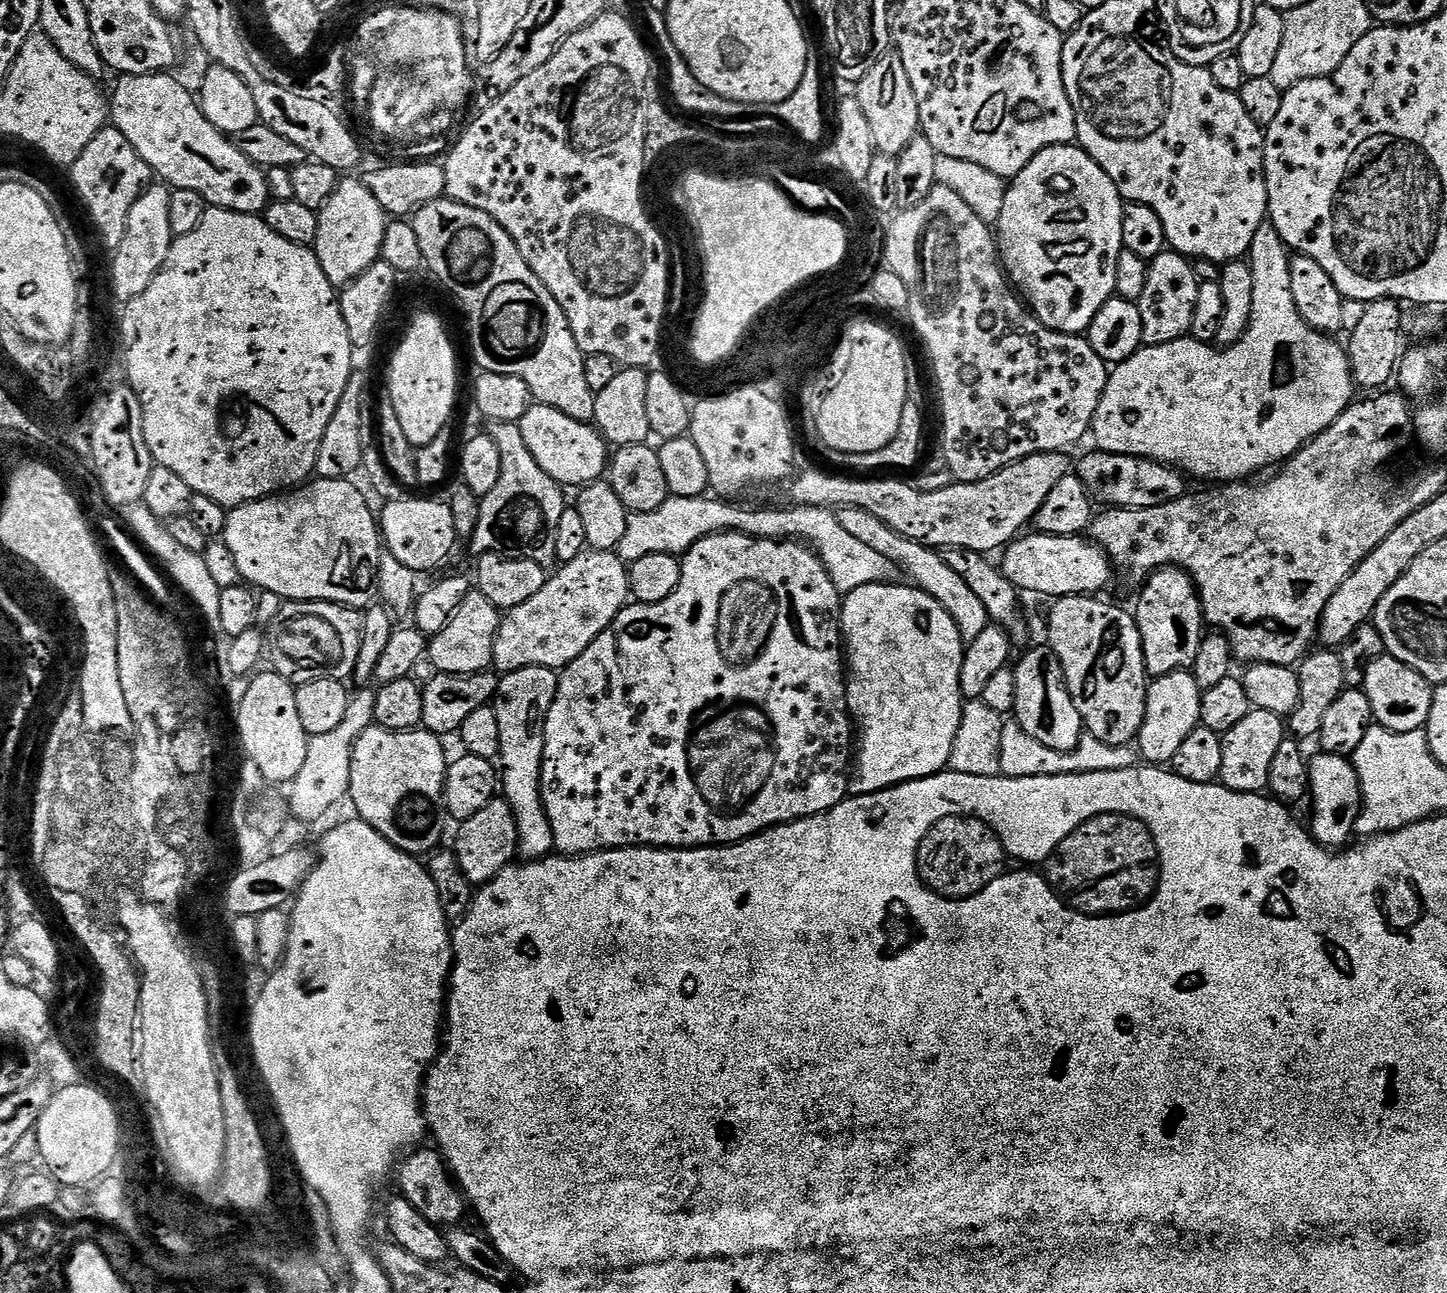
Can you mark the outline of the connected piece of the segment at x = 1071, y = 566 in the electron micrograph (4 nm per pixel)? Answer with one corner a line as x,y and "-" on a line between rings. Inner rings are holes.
1033,531
1029,534
1021,535
1012,541
1007,548
1003,549
1002,557
1004,561
999,562
1000,572
1009,580
1013,586
1021,593
1033,592
1036,596
1052,596
1059,598
1061,596
1092,596
1100,594
1104,587
1112,580
1114,565
1108,559
1107,552
1099,548
1097,544
1092,543
1091,539
1079,536
1051,536
1045,532

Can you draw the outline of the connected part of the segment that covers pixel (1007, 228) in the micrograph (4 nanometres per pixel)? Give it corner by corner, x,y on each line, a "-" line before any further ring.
1075,143
1059,144
1058,146
1050,146
1046,150
1042,150
1008,184
1006,202
1002,202
1002,214
1000,215
998,225
998,251
1002,267
1009,281
1022,293
1023,299
1026,301
1032,315
1036,319
1041,320
1047,328
1053,328
1055,332
1087,333
1090,322
1094,322
1094,314
1098,314
1098,310
1102,310
1102,306
1107,300
1113,299
1116,291
1118,254
1124,251
1124,243
1122,242
1122,214
1124,213
1125,203
1124,197
1121,196
1116,188
1116,183
1108,177
1106,170
1102,170
1102,166
1098,166
1098,162
1094,162
1090,158
1090,154

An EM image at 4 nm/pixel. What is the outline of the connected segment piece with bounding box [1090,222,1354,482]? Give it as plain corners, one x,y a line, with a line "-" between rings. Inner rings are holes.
1265,222
1254,234
1254,242
1250,246
1247,259
1252,266
1254,274
1254,306
1250,314
1250,326
1246,334
1238,343
1231,344
1229,348
1219,348
1212,344
1204,344
1201,340
1185,338
1166,342
1165,344
1149,344
1142,346
1130,358
1111,369
1108,385
1098,402
1098,410
1092,419
1090,429
1091,439
1096,439
1097,449
1113,452
1115,456
1134,456
1142,460
1160,460
1163,464
1178,466
1180,471
1189,477
1197,476
1204,482
1240,482
1245,478
1252,478
1255,472
1268,468
1271,464
1283,465
1295,452
1299,452
1305,444
1310,443
1315,436
1322,434
1336,419
1341,416
1348,405
1353,403
1354,385
1352,382
1352,367
1348,361
1345,345
1340,344
1331,335
1314,330
1304,321
1302,314
1294,306
1294,294
1290,290
1290,259
1289,249
1284,239
1273,229
1271,223

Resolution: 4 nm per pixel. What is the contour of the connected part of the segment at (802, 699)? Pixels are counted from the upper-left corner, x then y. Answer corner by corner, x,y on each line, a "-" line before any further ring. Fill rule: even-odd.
716,532
716,533
715,533
715,534
713,534
713,535
712,535
712,536
707,536
707,537
706,537
706,538
702,538
702,539
701,539
701,540
700,540
700,541
699,541
699,542
697,542
697,543
696,543
696,544
695,544
695,545
694,545
694,547
693,547
693,548
692,548
692,549
691,549
691,550
690,550
690,551
688,551
688,552
685,552
685,553
684,553
684,555
683,555
683,557
682,557
682,559
681,559
681,562
680,562
680,565
681,565
681,566
682,566
682,578
681,578
681,579
680,579
680,585
679,585
679,586
678,586
678,590
674,590
674,594
670,594
670,598
662,598
662,602
654,602
654,603
653,603
653,604
637,604
637,603
635,603
635,602
632,602
632,603
629,603
629,604
628,604
628,605
627,605
627,606
626,606
626,607
624,607
624,608
623,608
623,610
621,610
621,612
619,612
619,613
618,613
618,615
616,615
616,617
615,617
615,618
614,618
614,622
613,622
613,623
612,623
612,625
610,625
610,626
609,626
609,627
608,627
608,628
607,628
607,629
606,629
606,630
602,630
602,634
598,634
598,638
594,638
594,642
590,642
590,646
586,646
586,650
585,650
585,651
584,651
584,652
583,652
583,654
582,654
582,655
581,655
581,656
580,656
580,657
579,657
579,658
578,658
578,659
577,659
577,660
575,660
575,661
574,661
574,662
570,662
570,663
569,663
569,664
568,664
568,666
567,666
567,668
565,668
565,669
563,669
563,671
561,671
561,672
560,672
560,673
559,673
559,677
560,677
560,685
559,685
559,686
558,686
558,690
557,690
557,691
556,691
556,697
555,697
555,698
554,698
554,702
553,702
553,703
552,703
552,705
551,705
551,706
550,706
550,710
549,710
549,711
548,711
548,717
547,717
547,718
546,718
546,719
544,719
544,769
543,769
543,770
542,770
542,774
541,774
541,775
540,775
540,793
541,793
541,794
542,794
542,802
543,802
543,803
544,803
544,809
545,809
545,810
546,810
546,814
547,814
547,815
548,815
548,817
549,817
549,818
550,818
550,830
554,830
554,842
555,842
555,843
556,843
556,847
555,847
555,851
556,851
556,852
557,852
557,853
560,853
560,854
563,854
563,855
566,855
566,856
586,856
586,855
588,855
588,853
589,853
589,852
602,852
602,851
605,851
605,850
607,850
607,849
609,849
609,848
630,848
630,847
633,847
633,844
634,844
634,842
635,842
635,843
636,843
636,844
637,844
637,845
640,845
640,846
651,846
651,847
653,847
653,848
707,848
707,847
709,847
709,846
719,846
719,845
721,845
721,844
740,844
740,843
742,843
742,841
744,841
744,840
745,840
745,839
746,839
746,838
750,838
750,837
751,837
751,836
756,836
756,835
757,835
757,834
759,834
759,833
760,833
760,832
764,832
764,831
765,831
765,830
766,830
766,829
768,829
768,828
777,828
777,827
778,827
778,826
779,826
779,825
780,825
780,824
789,824
789,823
790,823
790,821
792,821
792,820
804,820
804,819
805,819
805,818
807,818
807,817
808,817
808,816
817,816
817,815
818,815
818,814
822,814
822,813
823,813
823,812
828,812
828,811
830,811
830,810
831,810
831,808
833,808
833,807
834,807
834,806
838,806
838,805
839,805
839,804
840,804
840,803
842,803
842,801
843,801
843,800
846,800
846,799
848,799
848,797
849,797
849,795
850,795
850,793
849,793
849,791
848,791
848,781
849,781
849,779
850,779
850,765
851,765
851,764
852,764
852,763
853,763
853,760
854,760
854,721
853,721
853,719
852,719
852,717
851,717
851,716
849,716
849,715
848,715
848,693
847,693
847,691
846,691
846,664
845,664
845,661
844,661
844,660
843,660
843,659
842,659
842,633
841,633
841,631
840,631
840,606
841,606
841,603
842,603
842,593
841,593
841,592
839,592
839,591
838,591
838,589
836,589
836,587
835,587
835,586
834,586
834,582
833,582
833,581
832,581
832,579
831,579
831,578
830,578
830,574
829,574
829,573
828,573
828,571
827,571
827,570
826,570
826,566
825,566
825,565
824,565
824,563
822,563
822,562
821,562
821,561
820,561
820,558
819,558
819,556
817,556
817,555
816,555
816,553
815,553
815,552
813,552
813,551
812,551
812,549
811,549
811,548
809,548
809,547
808,547
808,545
807,545
807,544
805,544
805,543
803,543
803,542
797,542
797,541
795,541
795,540
793,540
793,539
791,539
791,538
789,538
789,539
787,539
787,540
767,540
767,539
766,539
766,538
754,538
754,537
753,537
753,536
747,536
747,535
746,535
746,534
738,534
738,533
737,533
737,532

